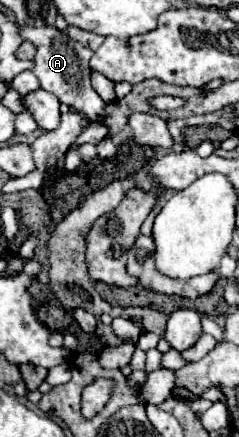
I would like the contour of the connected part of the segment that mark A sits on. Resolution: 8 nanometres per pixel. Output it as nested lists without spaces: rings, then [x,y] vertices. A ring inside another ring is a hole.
[[[22,26],[20,34],[24,34],[24,40],[32,42],[36,46],[36,66],[34,74],[40,80],[42,88],[46,92],[52,92],[62,104],[72,106],[80,112],[84,112],[92,122],[100,122],[104,118],[106,102],[98,96],[98,92],[90,86],[90,66],[88,60],[92,56],[92,50],[88,46],[82,46],[80,42],[72,40],[66,32],[60,32],[54,26]]]

